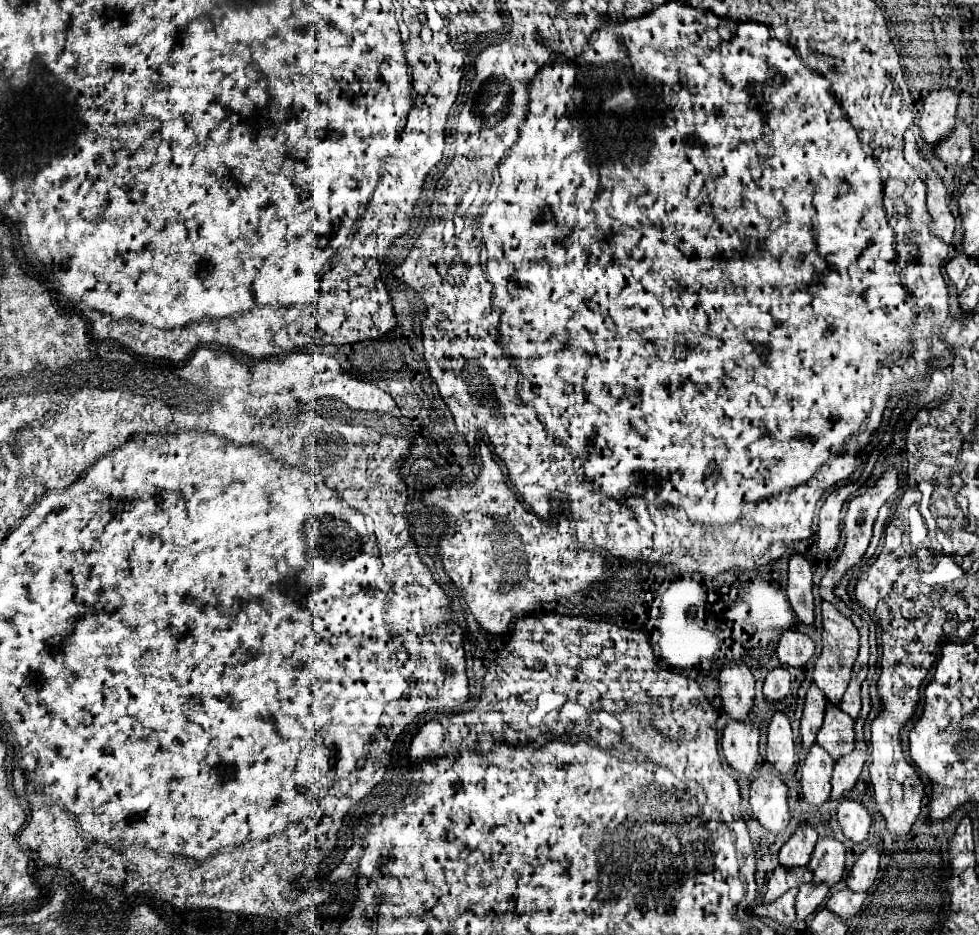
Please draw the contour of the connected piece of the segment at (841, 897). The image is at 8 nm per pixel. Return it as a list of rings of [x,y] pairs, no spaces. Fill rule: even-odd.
[[[843,889],[843,891],[835,891],[829,899],[827,899],[827,909],[831,909],[833,913],[841,915],[843,919],[849,919],[851,915],[855,915],[863,901],[865,901],[867,893],[855,893],[851,889]]]

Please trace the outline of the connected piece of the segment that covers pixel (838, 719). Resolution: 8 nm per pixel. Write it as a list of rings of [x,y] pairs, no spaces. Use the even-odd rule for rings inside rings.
[[[827,701],[825,711],[825,723],[817,733],[817,743],[827,749],[827,753],[837,761],[839,757],[847,755],[855,747],[855,731],[853,731],[853,719],[847,717],[839,709],[839,705],[831,705]]]

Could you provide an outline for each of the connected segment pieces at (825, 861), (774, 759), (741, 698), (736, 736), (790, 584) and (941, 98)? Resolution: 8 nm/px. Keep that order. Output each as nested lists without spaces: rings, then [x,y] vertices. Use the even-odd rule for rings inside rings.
[[[819,837],[807,867],[815,883],[835,885],[845,873],[845,845],[831,837]]]
[[[775,711],[767,727],[767,761],[785,777],[795,773],[797,751],[793,743],[791,723],[783,711]]]
[[[729,659],[719,673],[723,709],[735,717],[745,719],[755,697],[755,679],[751,669],[741,659]]]
[[[731,719],[723,729],[723,757],[739,775],[753,777],[759,763],[759,727],[747,721]]]
[[[795,553],[789,557],[787,569],[787,597],[791,607],[795,609],[799,621],[803,625],[811,625],[815,617],[815,603],[813,603],[813,581],[811,581],[811,565],[803,553]]]
[[[943,87],[927,95],[919,117],[919,127],[925,143],[937,145],[955,125],[959,93],[953,87]]]

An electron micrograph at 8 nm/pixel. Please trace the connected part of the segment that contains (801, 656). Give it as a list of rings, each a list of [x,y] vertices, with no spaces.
[[[785,631],[777,645],[777,657],[781,665],[803,667],[815,653],[815,643],[801,631]]]

